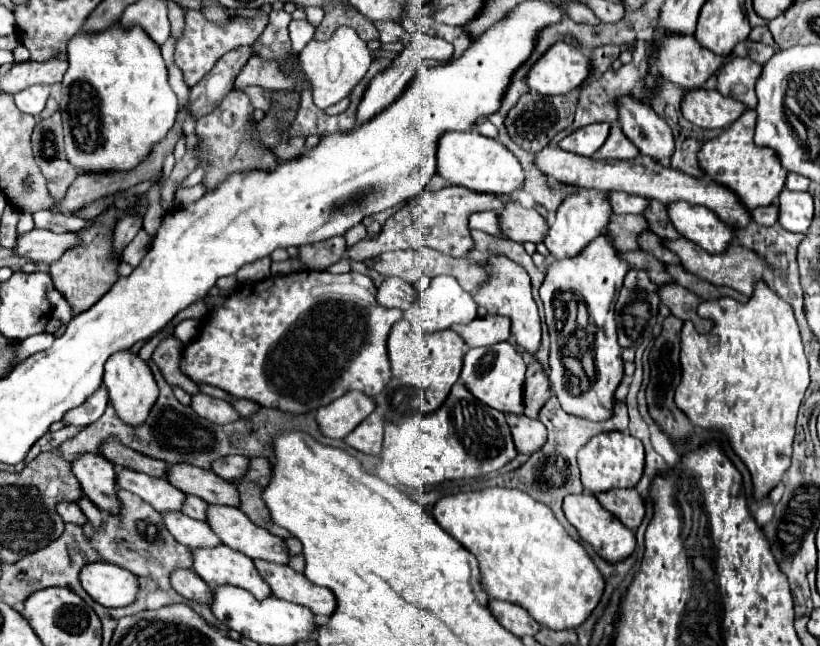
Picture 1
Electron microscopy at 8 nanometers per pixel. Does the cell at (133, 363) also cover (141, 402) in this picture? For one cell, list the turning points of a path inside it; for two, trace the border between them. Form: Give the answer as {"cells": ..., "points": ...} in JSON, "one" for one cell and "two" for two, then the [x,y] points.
{"cells":"one","points":[[147,383]]}

